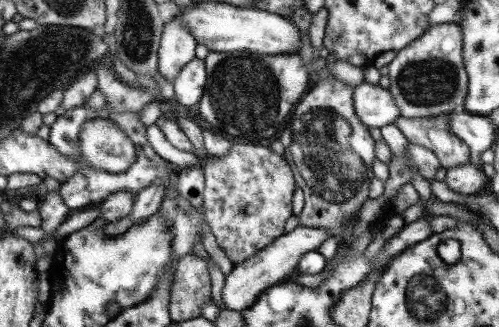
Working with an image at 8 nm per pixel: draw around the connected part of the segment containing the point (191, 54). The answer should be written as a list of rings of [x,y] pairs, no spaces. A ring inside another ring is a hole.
[[[180,18],[167,22],[158,52],[158,70],[164,79],[177,79],[183,67],[196,57],[198,46],[190,28]]]

